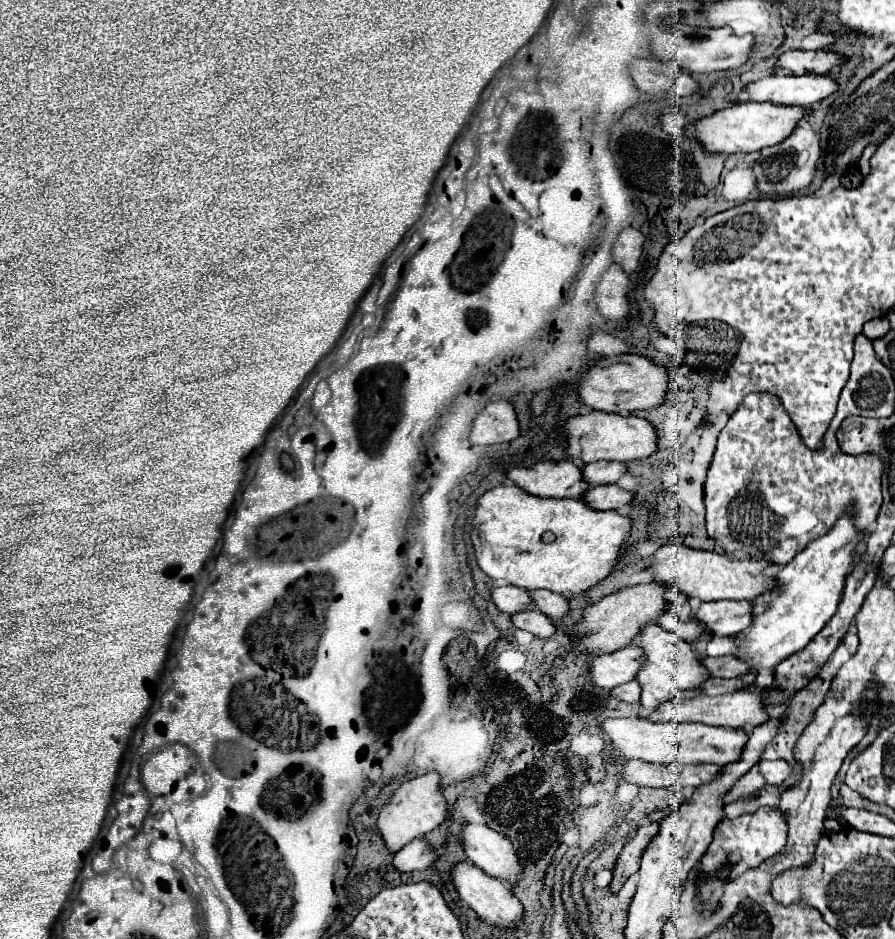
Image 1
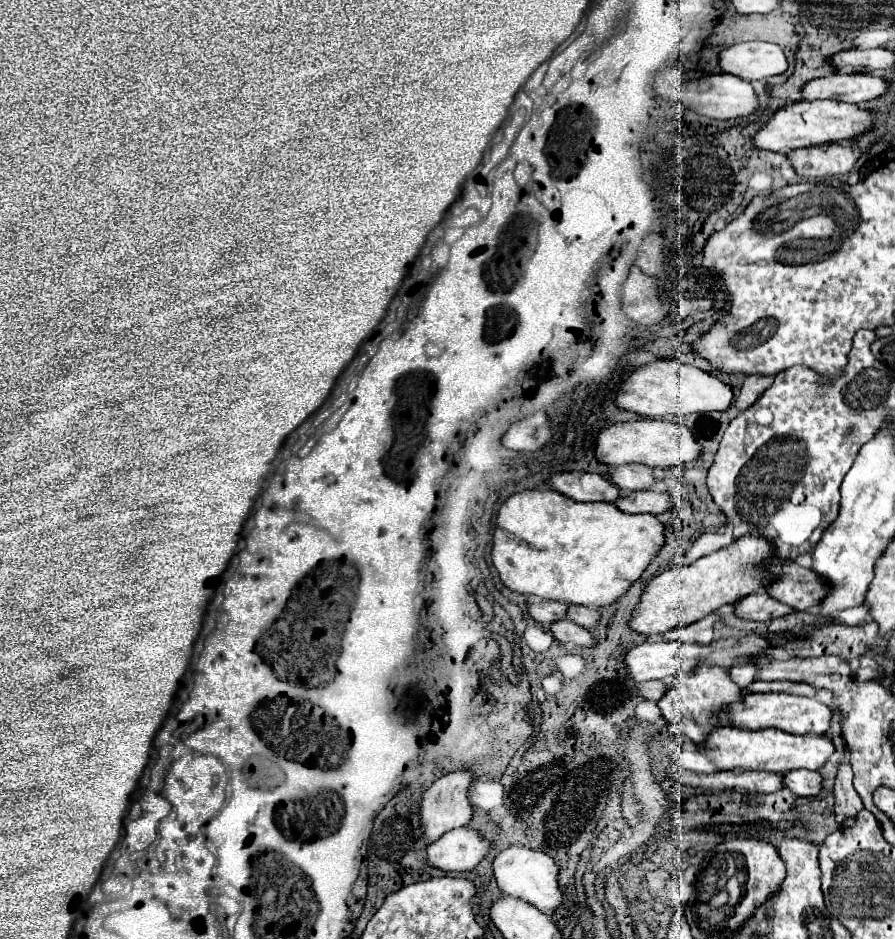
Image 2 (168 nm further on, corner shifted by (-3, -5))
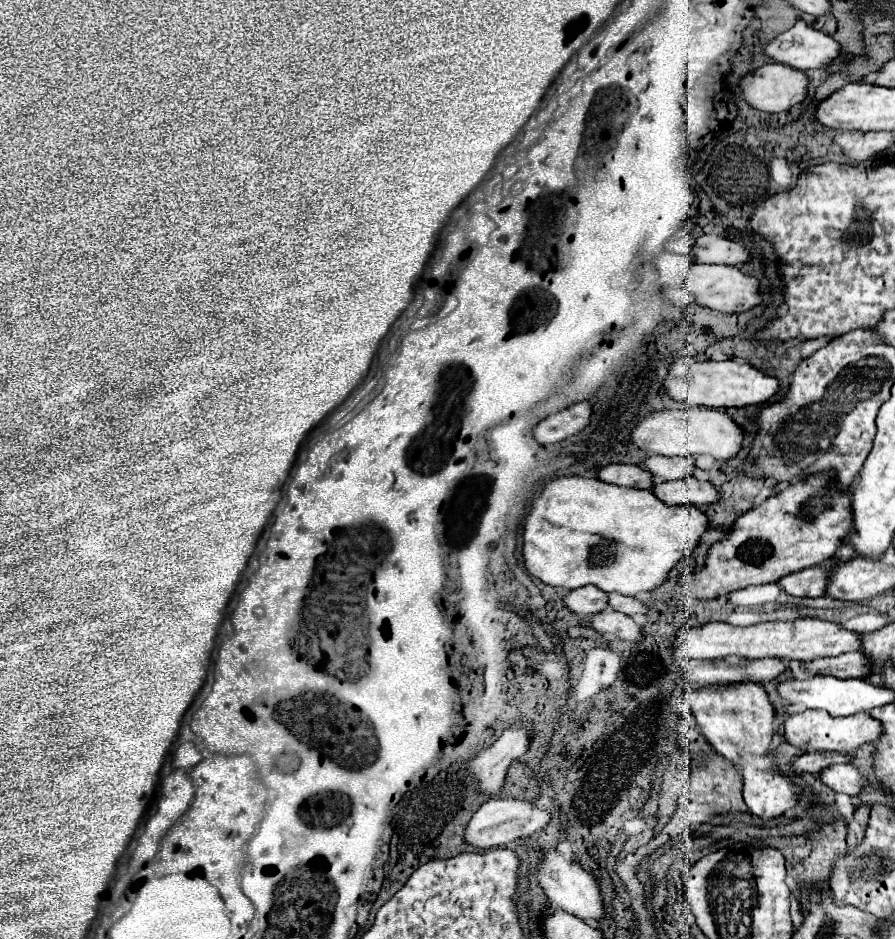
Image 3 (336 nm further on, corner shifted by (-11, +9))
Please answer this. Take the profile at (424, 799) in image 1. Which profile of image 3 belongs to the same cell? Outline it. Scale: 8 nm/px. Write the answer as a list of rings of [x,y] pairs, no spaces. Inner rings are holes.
[[[510,726],[490,748],[468,762],[468,770],[480,782],[484,792],[496,794],[500,790],[510,764],[528,752],[532,734],[532,726]]]

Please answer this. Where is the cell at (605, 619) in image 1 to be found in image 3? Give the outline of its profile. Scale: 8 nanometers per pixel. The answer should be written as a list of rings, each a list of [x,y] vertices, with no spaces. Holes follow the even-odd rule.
[[[808,476],[808,480],[790,484],[786,490],[766,498],[760,506],[742,514],[728,536],[710,548],[706,562],[696,576],[682,576],[678,602],[704,602],[738,588],[776,582],[782,576],[824,564],[834,558],[846,536],[854,530],[850,490],[844,496],[836,496],[836,500],[832,500],[832,508],[826,508],[820,512],[820,516],[808,516],[808,512],[804,512],[804,504],[808,504],[816,492],[824,492],[824,488],[828,488],[826,482],[828,476]]]

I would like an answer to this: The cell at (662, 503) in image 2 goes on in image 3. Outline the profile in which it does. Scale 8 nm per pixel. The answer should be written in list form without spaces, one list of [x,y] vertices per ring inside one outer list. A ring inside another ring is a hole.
[[[694,476],[672,482],[658,482],[654,484],[652,492],[670,506],[680,506],[680,504],[710,506],[718,502],[718,490],[714,488],[714,484],[706,480],[698,480]]]

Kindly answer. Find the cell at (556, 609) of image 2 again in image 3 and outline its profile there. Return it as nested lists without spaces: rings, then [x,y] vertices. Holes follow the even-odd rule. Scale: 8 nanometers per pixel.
[[[582,586],[572,590],[564,602],[578,616],[594,616],[608,608],[608,594],[596,586]]]

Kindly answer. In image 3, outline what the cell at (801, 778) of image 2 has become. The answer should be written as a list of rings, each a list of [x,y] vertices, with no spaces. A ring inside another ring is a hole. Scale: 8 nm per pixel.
[[[834,764],[820,772],[820,778],[826,786],[830,786],[836,792],[844,792],[848,796],[860,796],[866,778],[860,774],[860,770],[852,764]]]

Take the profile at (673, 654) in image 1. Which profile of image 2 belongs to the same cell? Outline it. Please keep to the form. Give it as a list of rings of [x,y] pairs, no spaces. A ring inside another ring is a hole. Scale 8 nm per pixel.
[[[698,666],[688,676],[674,676],[668,682],[668,690],[664,698],[658,700],[658,708],[662,718],[676,728],[676,732],[688,736],[694,742],[704,740],[710,728],[718,726],[720,720],[716,718],[716,710],[728,702],[742,700],[742,690],[732,682],[726,668],[720,666]]]

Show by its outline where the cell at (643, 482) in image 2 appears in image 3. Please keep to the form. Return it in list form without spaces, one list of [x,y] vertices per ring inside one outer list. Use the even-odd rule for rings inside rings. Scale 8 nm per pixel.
[[[648,456],[644,462],[644,468],[650,470],[656,478],[656,482],[670,482],[670,480],[680,480],[680,478],[690,478],[696,472],[696,462],[694,458],[684,458],[684,456]]]

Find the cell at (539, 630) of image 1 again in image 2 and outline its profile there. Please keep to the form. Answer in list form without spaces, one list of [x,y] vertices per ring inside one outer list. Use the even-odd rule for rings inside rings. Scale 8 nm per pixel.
[[[570,620],[552,622],[552,626],[548,626],[548,630],[560,644],[568,644],[568,642],[574,642],[578,646],[594,646],[596,644],[596,638],[586,628],[576,626]]]

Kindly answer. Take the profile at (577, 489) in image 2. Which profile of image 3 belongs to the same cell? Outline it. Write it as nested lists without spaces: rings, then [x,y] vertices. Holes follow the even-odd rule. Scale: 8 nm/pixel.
[[[634,464],[606,466],[598,472],[598,478],[608,484],[628,486],[628,488],[652,488],[654,486],[654,476],[646,468],[634,466]]]

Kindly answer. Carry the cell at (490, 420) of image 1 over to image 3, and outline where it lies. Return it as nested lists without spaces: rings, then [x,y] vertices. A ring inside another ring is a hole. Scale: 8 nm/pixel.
[[[578,402],[542,420],[534,428],[534,438],[542,444],[562,442],[568,436],[582,432],[590,424],[590,418],[592,418],[592,402]]]

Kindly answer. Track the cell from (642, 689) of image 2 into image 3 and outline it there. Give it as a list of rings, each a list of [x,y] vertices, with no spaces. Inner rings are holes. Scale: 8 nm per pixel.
[[[726,656],[720,660],[698,660],[698,662],[686,662],[684,676],[700,686],[710,684],[740,684],[740,682],[768,682],[778,678],[790,668],[790,662],[784,662],[780,658],[762,658],[762,660],[748,660],[738,656]]]

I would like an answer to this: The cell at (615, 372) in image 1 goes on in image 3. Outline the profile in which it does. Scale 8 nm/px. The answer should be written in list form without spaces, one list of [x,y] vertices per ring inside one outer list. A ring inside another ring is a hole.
[[[676,358],[670,366],[670,376],[664,380],[664,388],[670,398],[686,402],[688,406],[706,406],[706,408],[744,408],[754,404],[768,402],[778,394],[778,378],[766,374],[764,370],[754,368],[752,364],[738,364],[734,360],[724,362],[696,362],[694,358]]]

